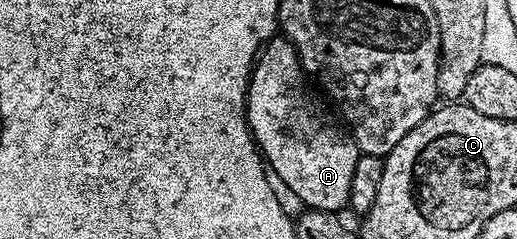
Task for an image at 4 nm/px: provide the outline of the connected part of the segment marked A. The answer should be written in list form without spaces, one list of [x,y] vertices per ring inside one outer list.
[[[274,35],[265,42],[261,52],[257,54],[253,74],[249,76],[249,96],[245,103],[245,115],[249,118],[253,140],[256,141],[268,168],[273,169],[276,175],[299,195],[305,207],[322,209],[324,213],[337,213],[341,208],[344,210],[348,206],[359,150],[352,136],[340,124],[333,125],[328,111],[325,110],[326,102],[320,96],[317,98],[309,90],[308,84],[310,85],[310,82],[301,65],[296,45],[292,45],[284,35]]]

